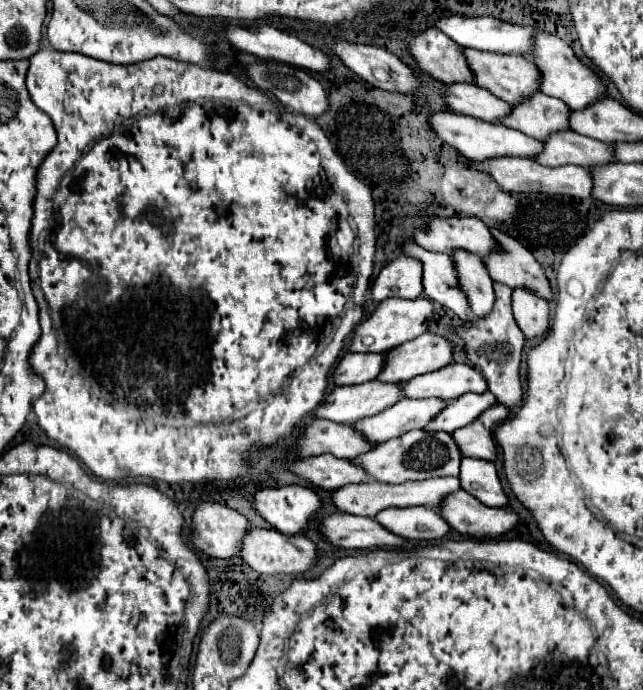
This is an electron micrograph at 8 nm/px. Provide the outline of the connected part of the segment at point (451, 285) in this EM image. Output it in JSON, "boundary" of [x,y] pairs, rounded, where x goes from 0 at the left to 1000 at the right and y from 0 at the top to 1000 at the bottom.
{"boundary":[[[630,352],[627,367],[658,378],[661,428],[670,436],[701,448],[717,465],[733,465],[733,445],[726,445],[726,428],[714,422],[714,401],[708,399],[701,370],[661,364],[649,352]]]}

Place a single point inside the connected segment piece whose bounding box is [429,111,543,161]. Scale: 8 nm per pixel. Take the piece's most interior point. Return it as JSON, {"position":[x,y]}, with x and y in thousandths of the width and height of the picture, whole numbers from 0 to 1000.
{"position":[739,201]}

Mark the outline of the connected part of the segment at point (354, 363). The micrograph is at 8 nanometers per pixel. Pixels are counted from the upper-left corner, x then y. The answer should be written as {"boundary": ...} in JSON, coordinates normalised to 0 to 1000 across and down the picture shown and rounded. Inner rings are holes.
{"boundary":[[[540,512],[521,538],[524,558],[555,558],[586,549],[596,538],[596,512]]]}

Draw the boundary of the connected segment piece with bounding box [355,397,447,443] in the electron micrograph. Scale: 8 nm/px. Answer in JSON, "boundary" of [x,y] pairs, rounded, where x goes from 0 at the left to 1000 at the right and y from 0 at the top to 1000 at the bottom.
{"boundary":[[[627,575],[621,584],[605,590],[602,596],[593,596],[583,604],[571,604],[552,613],[552,622],[558,622],[574,639],[596,642],[602,636],[614,636],[617,630],[627,630],[639,622],[661,622],[661,616],[677,607],[683,596],[695,581],[689,578],[633,578]]]}

